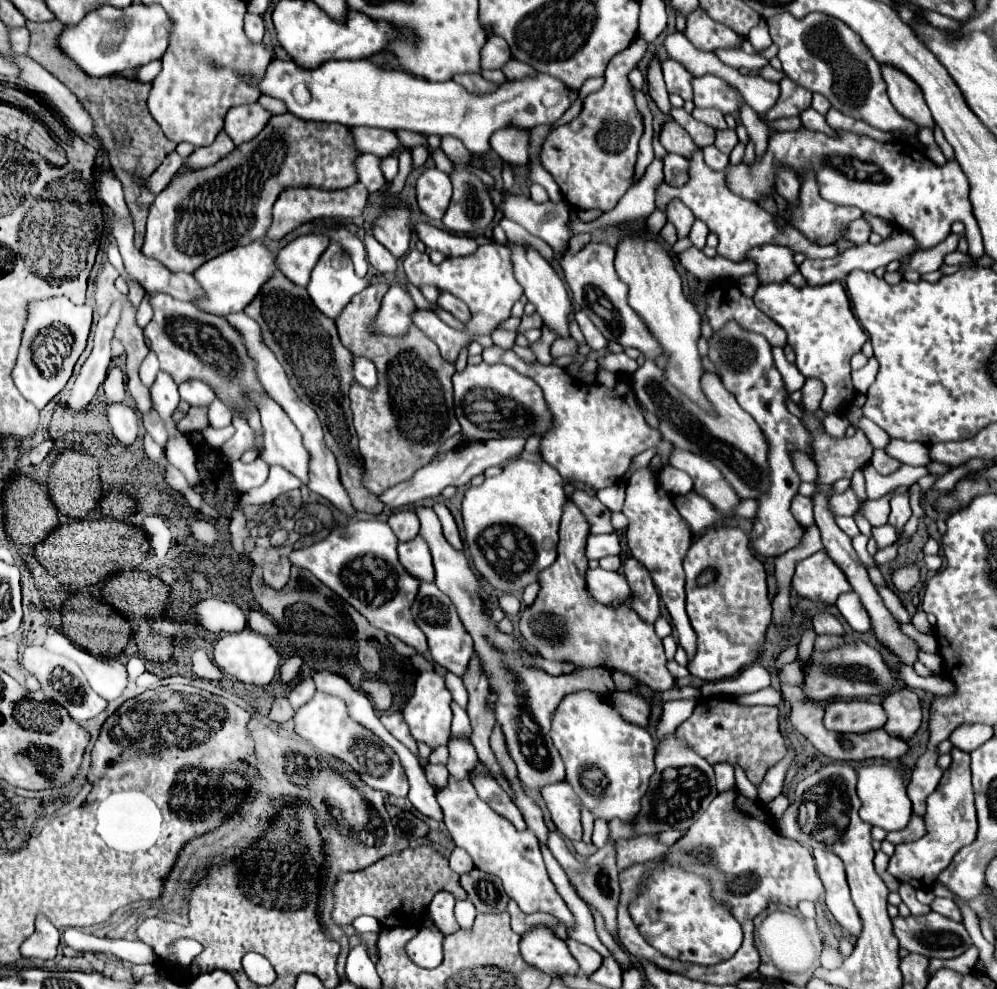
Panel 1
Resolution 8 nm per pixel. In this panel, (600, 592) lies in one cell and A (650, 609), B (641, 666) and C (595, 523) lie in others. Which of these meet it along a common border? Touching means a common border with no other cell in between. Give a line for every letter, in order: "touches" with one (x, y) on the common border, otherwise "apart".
A: touches (627, 584)
B: touches (589, 593)
C: apart

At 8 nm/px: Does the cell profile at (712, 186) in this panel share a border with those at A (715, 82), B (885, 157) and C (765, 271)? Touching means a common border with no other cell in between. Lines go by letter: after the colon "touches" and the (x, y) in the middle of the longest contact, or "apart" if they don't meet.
A: apart
B: touches (736, 192)
C: touches (771, 244)

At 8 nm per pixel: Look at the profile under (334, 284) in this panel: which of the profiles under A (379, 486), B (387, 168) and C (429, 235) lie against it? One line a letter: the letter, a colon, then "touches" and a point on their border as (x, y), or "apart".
A: touches (351, 299)
B: apart
C: apart

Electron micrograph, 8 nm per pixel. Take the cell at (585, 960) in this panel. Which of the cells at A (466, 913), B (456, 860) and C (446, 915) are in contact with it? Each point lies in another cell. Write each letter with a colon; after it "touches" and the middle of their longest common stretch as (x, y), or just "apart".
A: apart
B: apart
C: apart

